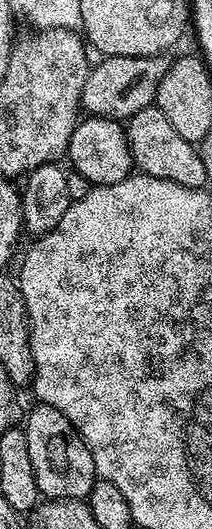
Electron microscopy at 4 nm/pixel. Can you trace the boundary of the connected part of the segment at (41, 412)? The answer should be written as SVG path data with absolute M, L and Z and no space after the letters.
M34 404L25 415L24 429L28 440L28 457L32 459L32 468L36 468L39 495L46 500L89 499L90 490L96 481L92 452L68 416L64 416L64 412L56 412L56 408L51 406Z

